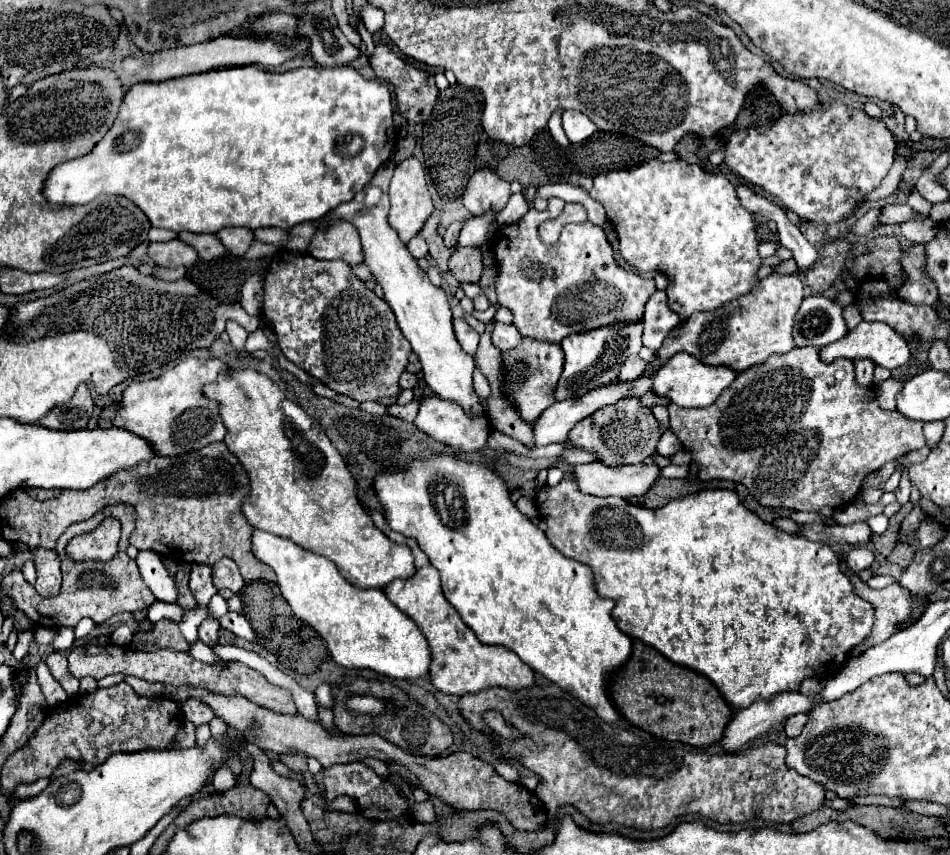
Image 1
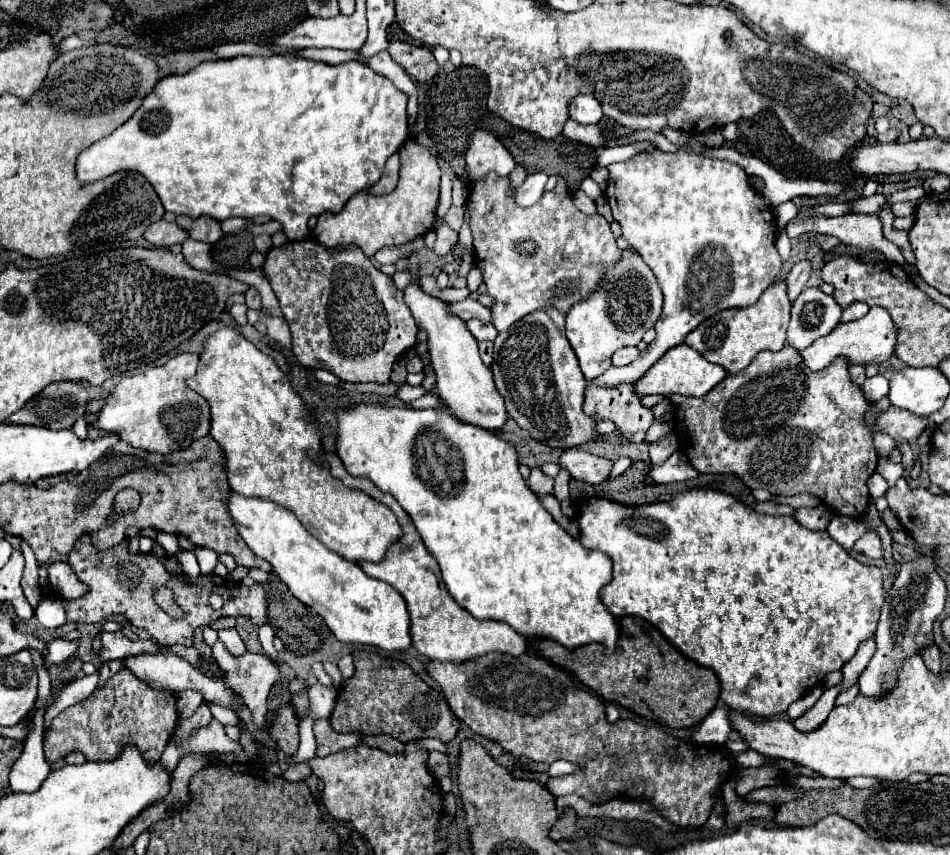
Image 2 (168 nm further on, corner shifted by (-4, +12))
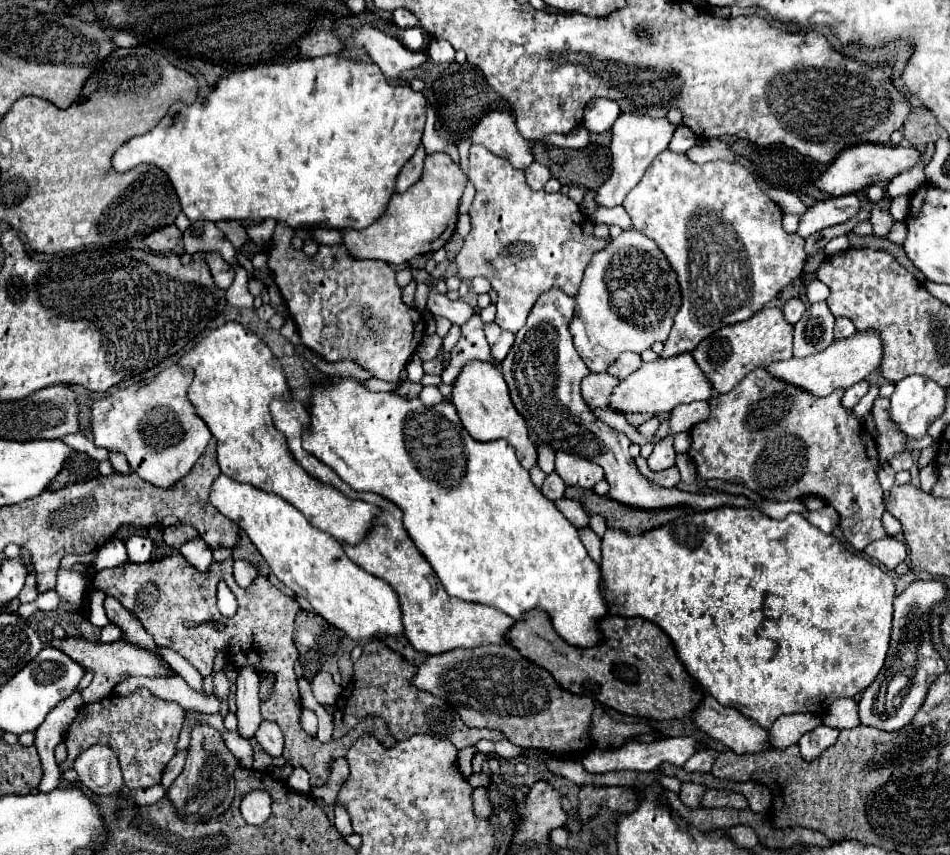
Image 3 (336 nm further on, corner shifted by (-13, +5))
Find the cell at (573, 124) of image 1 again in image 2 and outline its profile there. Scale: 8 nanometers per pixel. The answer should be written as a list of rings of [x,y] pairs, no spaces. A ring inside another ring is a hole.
[[[576,96],[568,106],[570,118],[580,124],[598,124],[602,114],[600,102],[594,96]]]

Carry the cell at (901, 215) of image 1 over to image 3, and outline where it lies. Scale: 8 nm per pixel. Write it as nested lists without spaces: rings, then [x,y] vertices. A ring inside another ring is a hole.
[[[841,195],[841,197],[829,197],[825,201],[815,201],[799,217],[797,233],[801,237],[809,237],[823,227],[845,223],[845,219],[853,217],[853,211],[857,211],[857,195]]]

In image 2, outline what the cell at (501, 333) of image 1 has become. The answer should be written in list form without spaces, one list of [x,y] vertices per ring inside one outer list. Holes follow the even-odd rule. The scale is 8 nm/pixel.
[[[466,298],[464,302],[456,302],[452,304],[452,314],[460,316],[462,320],[470,320],[470,318],[478,318],[482,320],[484,324],[492,324],[492,310],[482,306],[480,302],[472,300],[472,298]]]

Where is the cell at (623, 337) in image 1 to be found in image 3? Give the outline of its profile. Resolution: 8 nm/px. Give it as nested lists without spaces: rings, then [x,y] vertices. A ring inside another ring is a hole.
[[[629,227],[597,251],[587,265],[569,331],[587,367],[603,373],[623,351],[643,353],[655,341],[665,343],[679,307],[681,287],[667,257],[653,239]]]

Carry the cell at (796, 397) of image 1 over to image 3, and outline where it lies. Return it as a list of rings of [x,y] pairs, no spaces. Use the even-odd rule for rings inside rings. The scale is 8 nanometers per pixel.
[[[763,367],[751,371],[729,393],[713,395],[709,399],[709,421],[691,429],[693,443],[689,447],[689,459],[695,465],[695,477],[699,481],[723,479],[741,483],[771,501],[787,501],[799,495],[821,495],[821,499],[839,513],[839,529],[857,551],[863,551],[877,539],[885,539],[887,531],[881,523],[885,513],[881,499],[883,489],[875,473],[879,463],[877,447],[853,413],[841,405],[841,395],[843,391],[833,391],[833,395],[827,395],[825,399],[813,399],[807,391],[769,377]]]

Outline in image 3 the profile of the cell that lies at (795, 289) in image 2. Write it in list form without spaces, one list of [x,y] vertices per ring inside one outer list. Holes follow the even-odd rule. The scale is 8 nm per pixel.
[[[789,299],[789,301],[785,303],[785,307],[783,307],[785,321],[791,323],[791,325],[795,325],[795,323],[801,319],[801,315],[805,313],[805,309],[807,309],[807,305],[805,305],[801,299]]]

